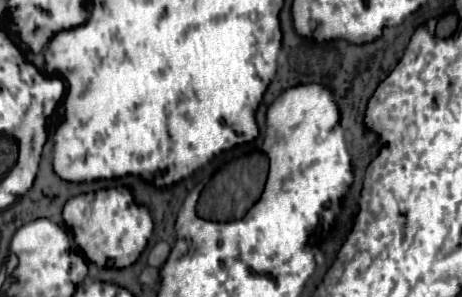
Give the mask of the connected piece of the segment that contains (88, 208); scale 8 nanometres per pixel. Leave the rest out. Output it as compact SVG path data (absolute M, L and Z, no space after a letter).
M113 187L113 189L103 189L103 191L83 193L83 195L71 197L65 203L63 219L65 219L65 225L73 231L75 241L81 247L81 251L85 253L85 257L89 261L101 265L101 267L107 265L107 261L109 261L111 267L117 267L117 269L133 265L137 261L137 257L143 253L143 249L147 247L147 241L153 233L153 217L151 217L149 207L137 205L135 199L133 199L133 193L127 187Z

